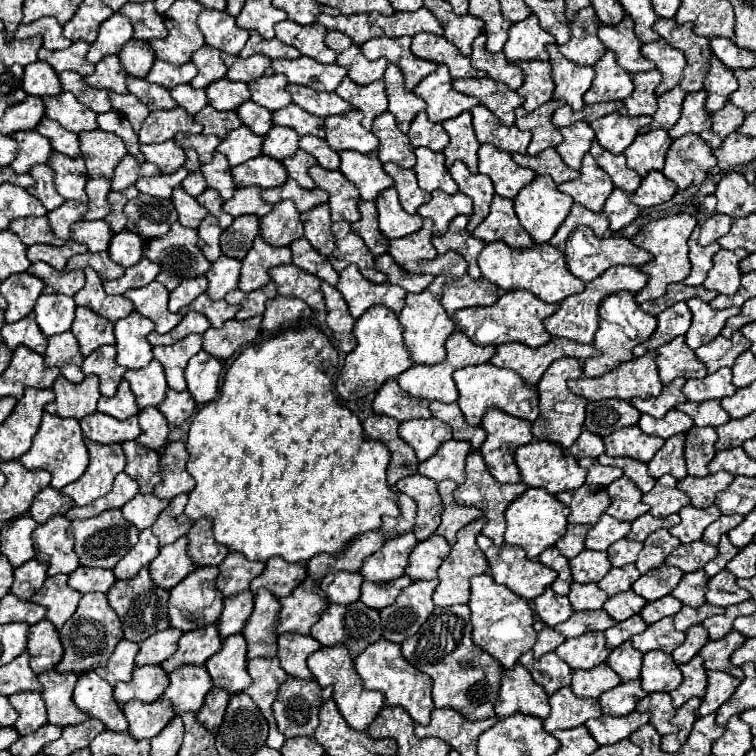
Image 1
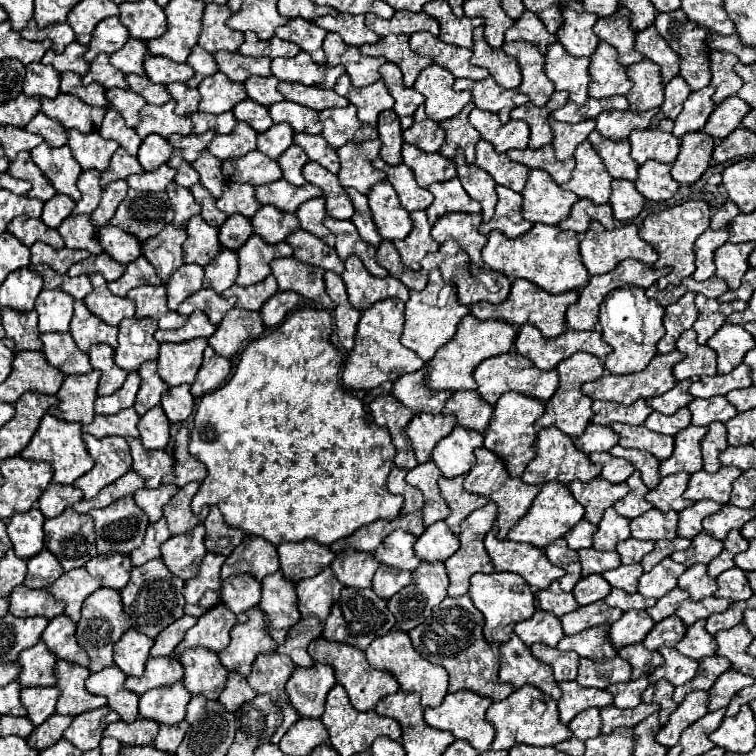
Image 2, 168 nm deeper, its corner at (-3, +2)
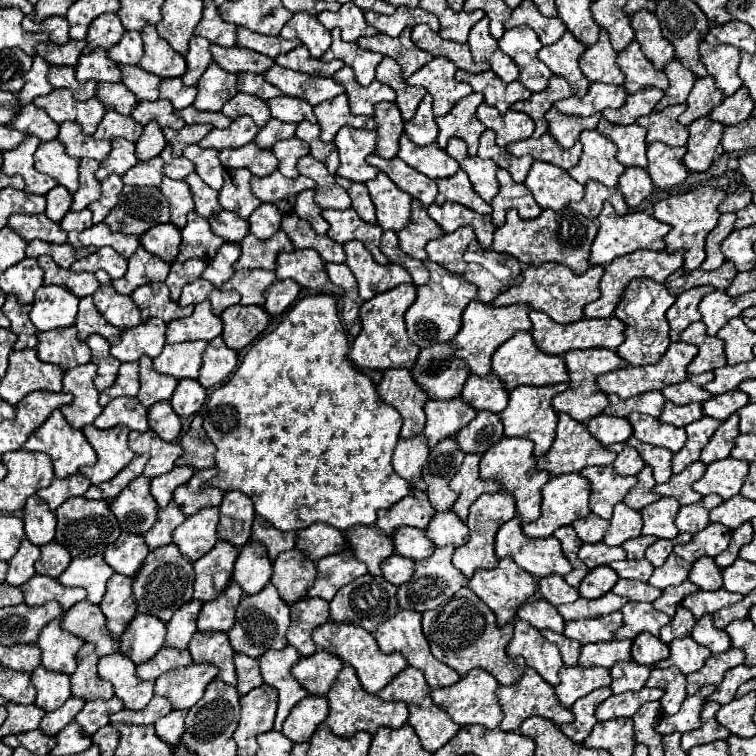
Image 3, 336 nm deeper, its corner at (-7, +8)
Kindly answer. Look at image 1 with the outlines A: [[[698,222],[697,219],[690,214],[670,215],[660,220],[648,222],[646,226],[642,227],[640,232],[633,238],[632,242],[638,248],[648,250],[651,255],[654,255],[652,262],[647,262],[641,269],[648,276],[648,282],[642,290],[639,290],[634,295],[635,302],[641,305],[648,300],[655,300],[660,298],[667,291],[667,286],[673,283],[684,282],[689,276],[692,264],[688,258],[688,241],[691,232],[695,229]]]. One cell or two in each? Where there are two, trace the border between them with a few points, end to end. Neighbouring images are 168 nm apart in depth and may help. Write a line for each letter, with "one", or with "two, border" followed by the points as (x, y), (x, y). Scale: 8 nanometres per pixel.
A: one

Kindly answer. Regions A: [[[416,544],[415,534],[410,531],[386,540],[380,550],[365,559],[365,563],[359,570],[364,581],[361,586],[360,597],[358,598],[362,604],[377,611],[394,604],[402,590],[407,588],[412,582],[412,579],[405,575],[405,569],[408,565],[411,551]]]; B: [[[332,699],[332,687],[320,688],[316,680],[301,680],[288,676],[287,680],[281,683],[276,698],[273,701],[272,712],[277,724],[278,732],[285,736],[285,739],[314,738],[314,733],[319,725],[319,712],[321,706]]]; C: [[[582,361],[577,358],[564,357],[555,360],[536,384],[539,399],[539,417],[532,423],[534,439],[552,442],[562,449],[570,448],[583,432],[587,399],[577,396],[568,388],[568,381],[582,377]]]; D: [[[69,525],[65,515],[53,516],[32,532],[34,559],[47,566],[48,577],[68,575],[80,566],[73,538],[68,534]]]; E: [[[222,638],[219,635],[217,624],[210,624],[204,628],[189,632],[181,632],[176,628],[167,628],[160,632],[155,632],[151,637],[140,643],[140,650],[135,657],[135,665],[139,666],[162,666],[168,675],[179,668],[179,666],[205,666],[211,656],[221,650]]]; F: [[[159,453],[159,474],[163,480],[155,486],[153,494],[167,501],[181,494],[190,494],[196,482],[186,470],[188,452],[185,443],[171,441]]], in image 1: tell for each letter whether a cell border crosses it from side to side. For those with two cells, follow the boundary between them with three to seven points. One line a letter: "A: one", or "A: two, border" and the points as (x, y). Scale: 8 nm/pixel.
A: two, border (404, 575), (385, 583), (364, 581)
B: one
C: one
D: one
E: two, border (184, 633), (179, 638), (175, 651), (160, 664)
F: one

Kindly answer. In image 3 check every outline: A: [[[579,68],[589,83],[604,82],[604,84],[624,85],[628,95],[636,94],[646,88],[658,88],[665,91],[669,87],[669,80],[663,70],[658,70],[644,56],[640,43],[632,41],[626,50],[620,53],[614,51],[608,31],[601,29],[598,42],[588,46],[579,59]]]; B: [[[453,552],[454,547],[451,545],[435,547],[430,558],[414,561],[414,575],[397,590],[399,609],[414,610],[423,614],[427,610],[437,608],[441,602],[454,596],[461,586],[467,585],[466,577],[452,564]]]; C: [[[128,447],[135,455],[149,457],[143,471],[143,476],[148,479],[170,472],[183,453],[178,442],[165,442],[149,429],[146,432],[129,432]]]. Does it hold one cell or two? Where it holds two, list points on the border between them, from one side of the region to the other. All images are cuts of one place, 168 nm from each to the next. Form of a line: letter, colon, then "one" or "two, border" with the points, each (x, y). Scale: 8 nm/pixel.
A: two, border (618, 53), (616, 63), (624, 75), (623, 84)
B: one
C: one

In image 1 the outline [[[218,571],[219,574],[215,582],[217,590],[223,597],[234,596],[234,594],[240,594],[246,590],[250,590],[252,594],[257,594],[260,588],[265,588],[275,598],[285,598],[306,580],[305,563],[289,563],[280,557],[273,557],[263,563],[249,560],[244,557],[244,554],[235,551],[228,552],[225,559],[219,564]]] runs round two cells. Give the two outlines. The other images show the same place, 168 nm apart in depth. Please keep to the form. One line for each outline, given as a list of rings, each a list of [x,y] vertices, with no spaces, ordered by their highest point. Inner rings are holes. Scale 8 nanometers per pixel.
[[[229,551],[218,566],[219,574],[215,579],[217,590],[223,597],[234,596],[250,590],[253,578],[265,569],[265,563],[252,561],[239,552]]]
[[[273,557],[266,561],[263,572],[251,580],[250,592],[257,594],[260,588],[265,588],[275,596],[275,598],[285,598],[293,592],[293,589],[300,586],[306,580],[305,563],[289,563],[280,557]]]

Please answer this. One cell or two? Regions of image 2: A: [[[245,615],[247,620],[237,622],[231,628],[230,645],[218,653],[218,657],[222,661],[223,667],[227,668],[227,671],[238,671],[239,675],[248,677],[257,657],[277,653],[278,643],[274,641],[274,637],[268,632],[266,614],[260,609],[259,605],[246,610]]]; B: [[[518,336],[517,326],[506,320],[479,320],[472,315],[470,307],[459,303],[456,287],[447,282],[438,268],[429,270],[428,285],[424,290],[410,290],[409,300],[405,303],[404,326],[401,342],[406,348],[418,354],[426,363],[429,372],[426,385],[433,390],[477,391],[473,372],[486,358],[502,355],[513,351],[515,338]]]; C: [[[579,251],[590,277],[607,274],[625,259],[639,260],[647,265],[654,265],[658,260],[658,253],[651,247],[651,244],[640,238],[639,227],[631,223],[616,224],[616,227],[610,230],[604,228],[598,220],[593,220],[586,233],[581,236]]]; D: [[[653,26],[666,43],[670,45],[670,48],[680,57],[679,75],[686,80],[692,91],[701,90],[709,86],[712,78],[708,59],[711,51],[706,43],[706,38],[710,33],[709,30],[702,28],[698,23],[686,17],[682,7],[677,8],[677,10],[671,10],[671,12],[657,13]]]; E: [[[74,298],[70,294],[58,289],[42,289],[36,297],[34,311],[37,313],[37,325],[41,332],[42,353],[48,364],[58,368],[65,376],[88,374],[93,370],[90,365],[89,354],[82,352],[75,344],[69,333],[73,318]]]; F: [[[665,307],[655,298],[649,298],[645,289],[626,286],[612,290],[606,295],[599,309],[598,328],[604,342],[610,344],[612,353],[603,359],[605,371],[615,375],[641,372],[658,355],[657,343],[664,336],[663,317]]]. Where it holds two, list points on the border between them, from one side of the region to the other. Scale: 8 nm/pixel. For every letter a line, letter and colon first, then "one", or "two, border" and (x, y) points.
A: one
B: two, border (470, 313), (457, 324), (451, 338), (426, 363)
C: one
D: one
E: two, border (68, 332), (45, 332), (41, 334)
F: one

